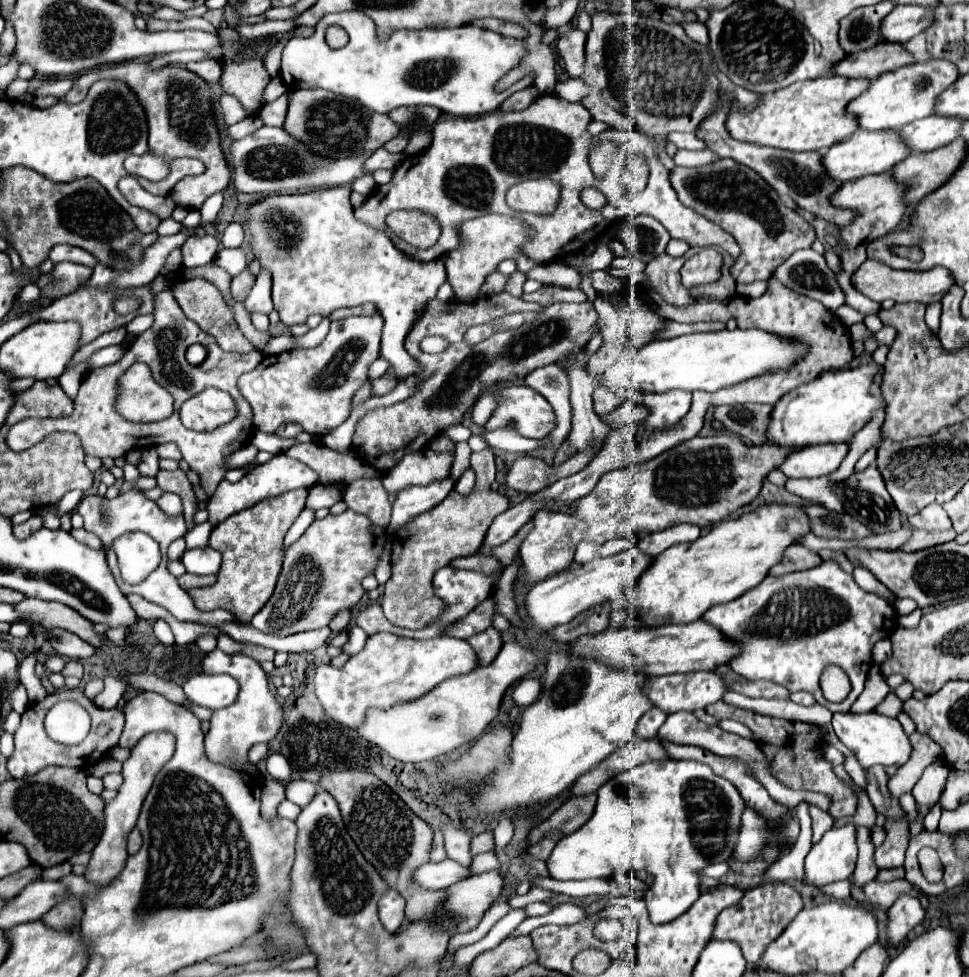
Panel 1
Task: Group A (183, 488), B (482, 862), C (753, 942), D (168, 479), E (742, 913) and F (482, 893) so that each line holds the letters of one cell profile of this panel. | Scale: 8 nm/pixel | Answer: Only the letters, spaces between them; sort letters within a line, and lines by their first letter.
A D
B
C E
F

